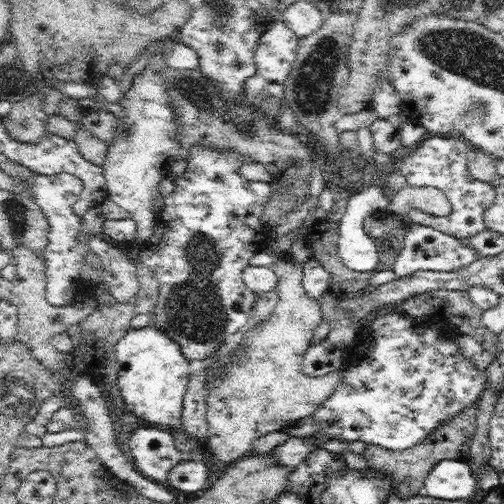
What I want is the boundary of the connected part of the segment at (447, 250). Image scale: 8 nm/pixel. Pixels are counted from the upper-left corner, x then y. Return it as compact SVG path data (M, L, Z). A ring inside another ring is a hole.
M411 223L407 226L405 243L400 254L394 260L393 272L396 277L406 277L420 270L434 272L458 272L460 268L468 268L477 259L470 245L462 245L459 238L444 234L430 226Z

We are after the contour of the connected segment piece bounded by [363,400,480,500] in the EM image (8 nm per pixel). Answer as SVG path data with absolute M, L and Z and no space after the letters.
M476 400L470 409L463 411L458 417L449 419L434 432L430 432L426 438L422 438L418 444L406 448L406 450L388 450L376 444L366 445L363 455L368 461L369 468L392 478L393 490L402 500L408 500L408 498L418 495L420 488L424 486L426 476L437 462L444 459L464 461L467 445L473 438L477 427L478 404L480 402Z

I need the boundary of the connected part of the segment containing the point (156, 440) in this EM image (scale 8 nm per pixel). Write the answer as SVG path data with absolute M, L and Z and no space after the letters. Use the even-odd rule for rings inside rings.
M157 426L136 427L124 442L138 472L167 485L168 472L182 460L182 452L175 447L170 431Z

